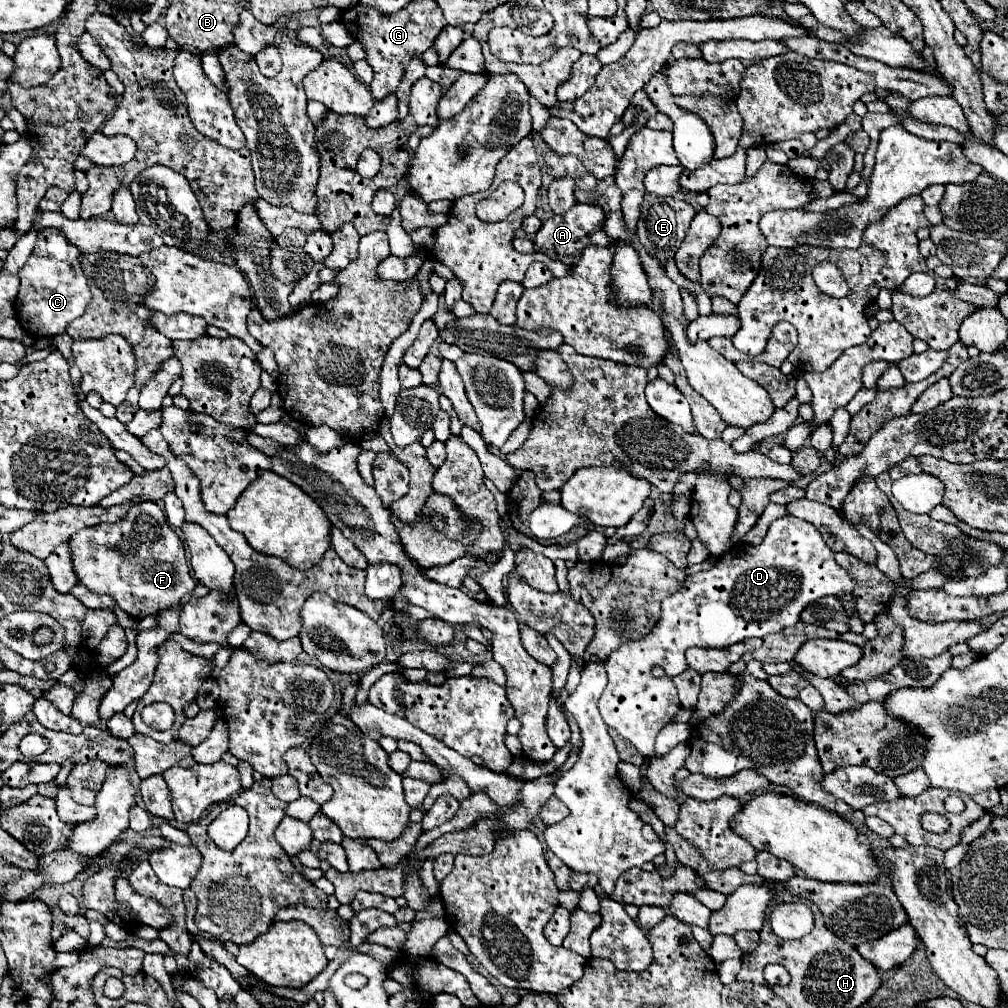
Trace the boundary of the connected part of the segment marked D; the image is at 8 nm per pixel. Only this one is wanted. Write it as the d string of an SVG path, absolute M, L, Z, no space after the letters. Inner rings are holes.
M793 515L779 517L777 521L771 523L765 539L759 545L737 543L727 553L723 553L709 571L689 575L683 581L681 589L663 601L661 621L655 625L653 631L641 641L631 641L621 645L617 651L613 651L607 657L605 669L609 675L609 683L599 699L599 711L603 721L609 727L613 727L619 735L623 735L627 741L631 741L641 755L645 757L653 755L657 733L671 721L671 717L681 707L671 677L687 669L685 651L689 647L729 647L747 637L765 637L769 633L777 633L783 627L799 623L801 611L809 607L813 601L819 601L821 597L827 595L841 595L841 593L853 595L855 585L857 585L855 577L851 573L845 573L845 569L837 565L835 553L825 545L815 525L801 521ZM655 665L663 667L667 677L655 679L651 675L651 667Z

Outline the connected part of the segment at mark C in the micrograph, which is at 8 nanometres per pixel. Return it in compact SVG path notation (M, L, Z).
M43 229L37 235L35 249L29 255L27 265L21 267L19 281L17 317L31 337L53 337L65 333L69 323L81 317L91 301L89 285L79 265L79 251L57 229Z

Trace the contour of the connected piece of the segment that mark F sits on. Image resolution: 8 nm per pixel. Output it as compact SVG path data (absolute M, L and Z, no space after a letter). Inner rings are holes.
M153 501L133 505L129 513L117 523L99 523L95 527L77 531L71 537L71 555L79 583L87 585L93 593L111 595L125 613L137 619L143 619L145 615L157 615L173 605L179 605L181 597L191 593L197 585L185 559L183 541L171 529L163 509Z

